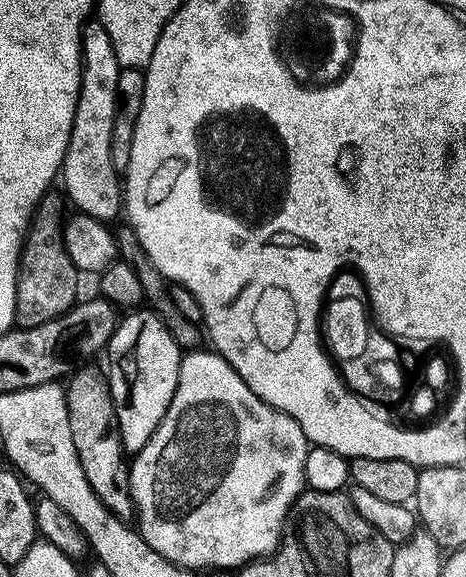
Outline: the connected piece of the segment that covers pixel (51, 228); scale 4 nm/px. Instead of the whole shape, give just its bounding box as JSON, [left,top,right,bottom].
[17,191,80,330]

